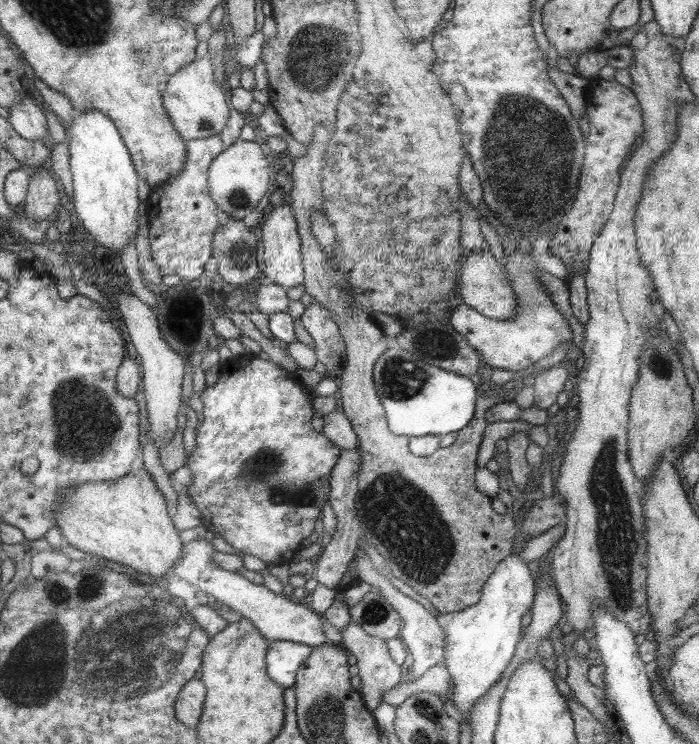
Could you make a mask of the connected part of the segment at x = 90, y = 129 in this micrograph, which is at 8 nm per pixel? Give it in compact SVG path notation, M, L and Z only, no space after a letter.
M85 109L83 113L75 112L71 124L64 124L65 135L69 136L68 164L72 176L72 201L75 216L83 232L90 234L93 244L109 249L109 253L119 256L128 242L133 242L137 230L137 171L133 170L129 150L121 142L122 136L113 126L113 121L97 111Z

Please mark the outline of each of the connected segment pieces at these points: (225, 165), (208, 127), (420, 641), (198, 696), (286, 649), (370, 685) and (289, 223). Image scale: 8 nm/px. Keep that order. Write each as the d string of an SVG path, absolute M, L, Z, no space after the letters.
M239 139L233 142L231 146L221 150L207 168L207 191L213 203L217 205L219 212L228 214L234 219L242 219L247 212L251 212L265 194L265 190L269 190L267 186L269 186L269 166L255 141Z
M208 53L186 64L170 76L163 91L163 108L171 118L175 132L183 141L219 134L229 116L230 105L222 86L217 86L213 77L214 66Z
M361 549L357 550L355 557L355 570L357 570L357 580L366 582L370 586L383 595L387 602L397 611L401 620L401 629L398 632L400 640L403 642L407 653L411 654L413 660L409 670L409 681L413 682L415 678L419 678L429 667L439 661L444 661L443 655L443 630L437 624L436 617L433 617L423 605L410 597L403 595L397 588L393 587L383 575L377 573L376 567L366 557Z
M189 679L179 692L179 700L175 700L175 712L179 712L179 720L183 720L189 728L195 728L199 720L205 690L201 679Z
M271 641L266 654L267 676L283 688L294 686L297 669L307 658L311 647L295 641Z
M350 620L340 632L341 645L355 656L357 675L359 675L361 680L361 687L359 688L361 701L363 701L365 709L372 714L381 702L382 694L387 692L387 690L391 690L401 680L401 672L399 671L401 668L395 664L389 653L387 653L386 641L368 635L353 621Z
M277 206L260 223L261 244L263 245L262 279L286 289L304 285L302 266L302 242L298 234L298 224L290 206Z

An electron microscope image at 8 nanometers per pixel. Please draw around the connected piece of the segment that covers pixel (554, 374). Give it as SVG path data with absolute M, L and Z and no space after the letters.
M560 362L535 376L535 382L532 385L534 392L532 406L546 410L556 402L557 394L563 390L563 385L569 377L565 365Z

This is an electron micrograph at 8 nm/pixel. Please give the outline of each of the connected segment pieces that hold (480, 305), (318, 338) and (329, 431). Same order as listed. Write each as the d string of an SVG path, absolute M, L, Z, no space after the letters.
M476 250L472 254L467 254L460 265L459 288L457 288L458 302L475 309L483 317L488 319L505 320L514 316L517 308L517 300L514 296L514 289L507 278L501 272L501 266L495 261L493 255L488 250Z
M312 301L310 306L305 307L300 321L313 339L316 361L323 364L327 375L336 376L344 366L346 348L343 348L344 340L335 320L326 308Z
M338 409L321 416L319 425L327 440L334 441L341 450L351 450L358 446L358 437L350 419Z

